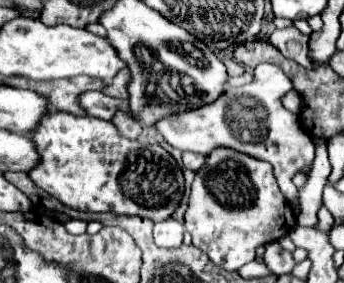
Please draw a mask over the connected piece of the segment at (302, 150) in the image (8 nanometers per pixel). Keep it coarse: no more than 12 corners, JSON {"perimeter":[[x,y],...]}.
{"perimeter":[[275,64],[157,132],[207,156],[227,146],[273,166],[283,196],[313,162],[315,144],[281,98]]}

